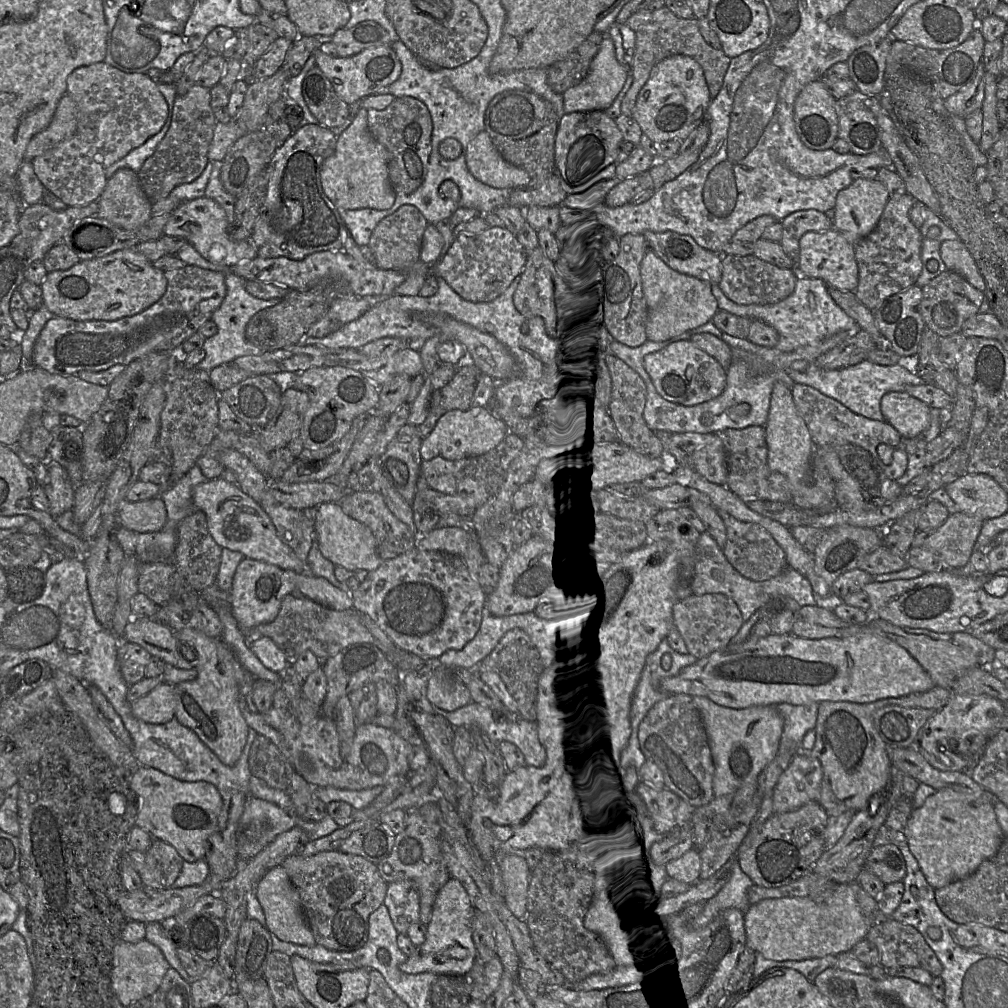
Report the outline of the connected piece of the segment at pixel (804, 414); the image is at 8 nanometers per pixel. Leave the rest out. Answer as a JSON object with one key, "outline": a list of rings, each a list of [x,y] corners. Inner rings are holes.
{"outline":[[[801,383],[791,387],[794,404],[799,416],[805,422],[815,448],[853,444],[867,450],[885,476],[897,481],[906,472],[907,453],[900,434],[886,421],[877,421],[857,415],[839,402]]]}

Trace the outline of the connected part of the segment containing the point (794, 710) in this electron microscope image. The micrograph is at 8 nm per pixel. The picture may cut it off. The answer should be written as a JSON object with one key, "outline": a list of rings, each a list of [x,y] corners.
{"outline":[[[818,704],[810,705],[775,705],[784,720],[783,732],[780,739],[781,749],[792,749],[795,755],[804,735],[815,728]]]}

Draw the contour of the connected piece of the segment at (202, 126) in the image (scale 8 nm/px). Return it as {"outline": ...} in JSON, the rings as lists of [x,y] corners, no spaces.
{"outline":[[[195,84],[184,95],[177,95],[174,99],[174,108],[170,128],[157,146],[154,154],[143,164],[138,176],[141,186],[151,202],[167,198],[170,193],[180,185],[195,181],[209,163],[208,151],[213,140],[214,129],[218,121],[211,107],[211,92],[209,88]]]}

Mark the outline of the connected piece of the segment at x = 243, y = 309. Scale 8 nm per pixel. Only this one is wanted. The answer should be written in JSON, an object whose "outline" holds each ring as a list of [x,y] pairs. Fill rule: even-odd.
{"outline":[[[184,245],[176,255],[180,260],[184,261],[187,265],[198,266],[200,268],[208,269],[215,272],[221,272],[225,275],[225,284],[227,288],[226,296],[221,306],[214,312],[212,321],[218,325],[219,333],[206,339],[204,350],[206,351],[206,358],[199,363],[201,370],[210,372],[216,367],[232,364],[236,359],[246,356],[260,356],[265,353],[261,348],[251,343],[247,336],[246,330],[253,317],[260,311],[278,305],[283,299],[274,298],[269,300],[262,300],[252,296],[245,289],[246,279],[236,276],[230,271],[230,267],[218,265],[209,262],[203,258],[195,248],[190,245]]]}

